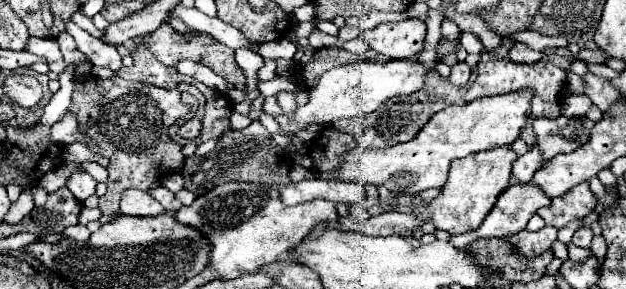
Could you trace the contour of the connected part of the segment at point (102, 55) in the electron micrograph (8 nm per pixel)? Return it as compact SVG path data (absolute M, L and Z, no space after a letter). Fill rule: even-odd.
M66 21L66 31L74 37L78 49L90 57L92 65L100 65L100 67L108 67L112 69L114 73L120 71L122 67L122 57L120 53L112 47L112 45L106 45L102 43L100 39L92 37L90 33L84 31L74 23L74 21Z

